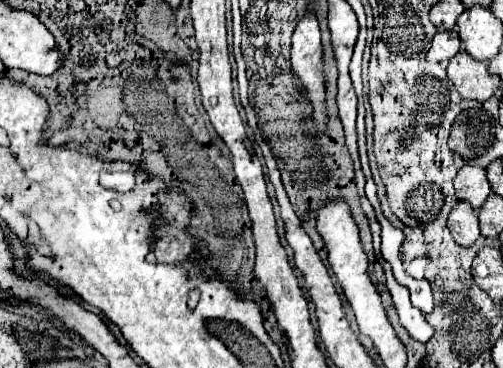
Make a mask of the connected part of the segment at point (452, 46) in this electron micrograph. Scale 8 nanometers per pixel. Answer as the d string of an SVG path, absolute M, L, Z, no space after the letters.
M456 27L450 29L450 31L436 31L432 45L426 53L426 59L444 63L444 61L450 61L460 49L462 49L462 41L458 39Z

